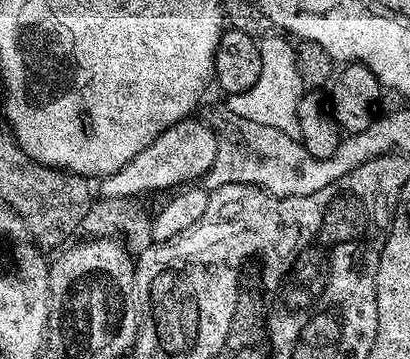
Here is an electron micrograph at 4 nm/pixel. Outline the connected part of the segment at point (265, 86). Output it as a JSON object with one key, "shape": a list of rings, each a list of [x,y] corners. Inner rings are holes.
{"shape":[[[282,34],[264,36],[258,41],[260,78],[256,78],[256,86],[229,97],[228,107],[232,110],[232,114],[248,118],[248,122],[260,122],[260,126],[272,126],[272,130],[280,130],[284,134],[297,137],[298,103],[304,89],[298,73],[298,54],[295,45],[293,43],[290,45],[289,42],[291,43]]]}

